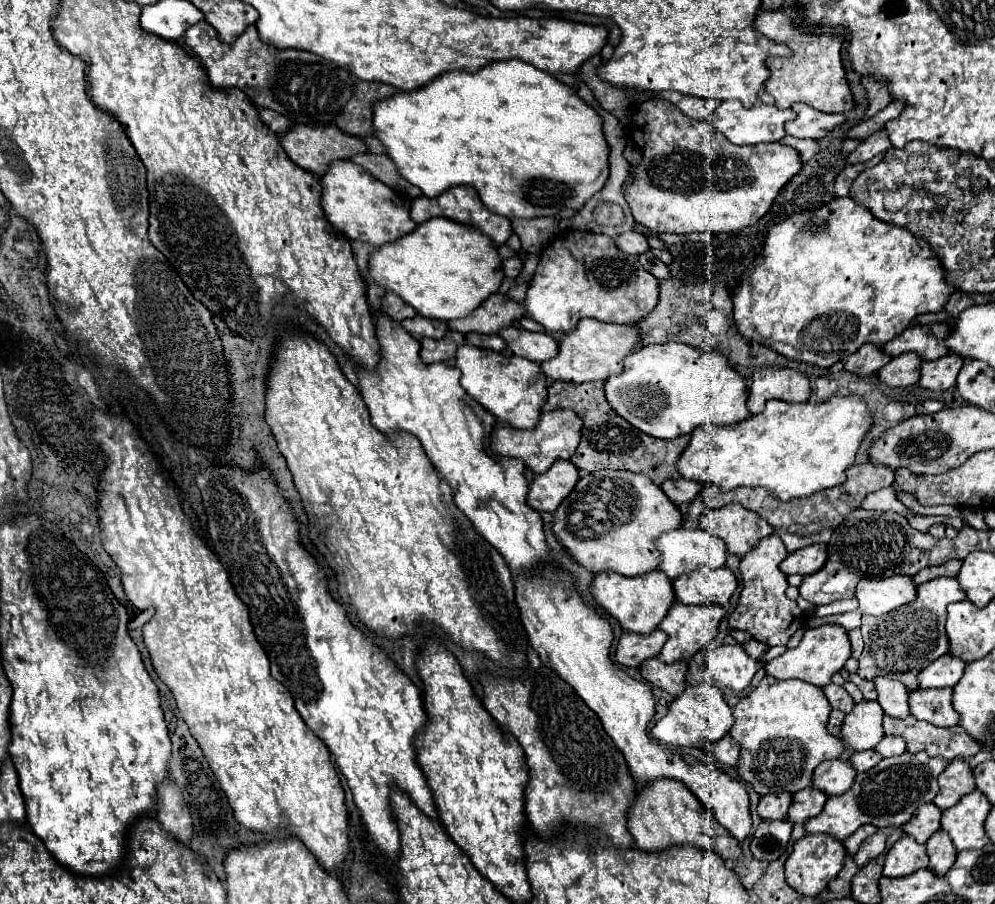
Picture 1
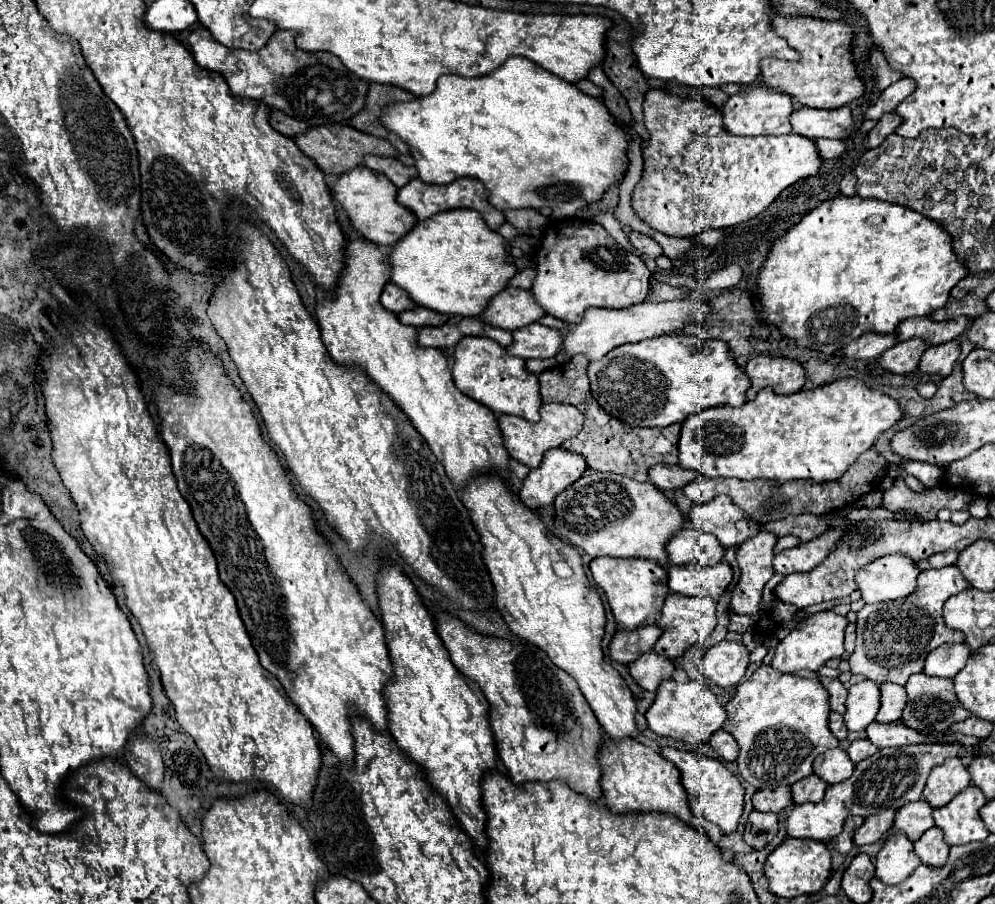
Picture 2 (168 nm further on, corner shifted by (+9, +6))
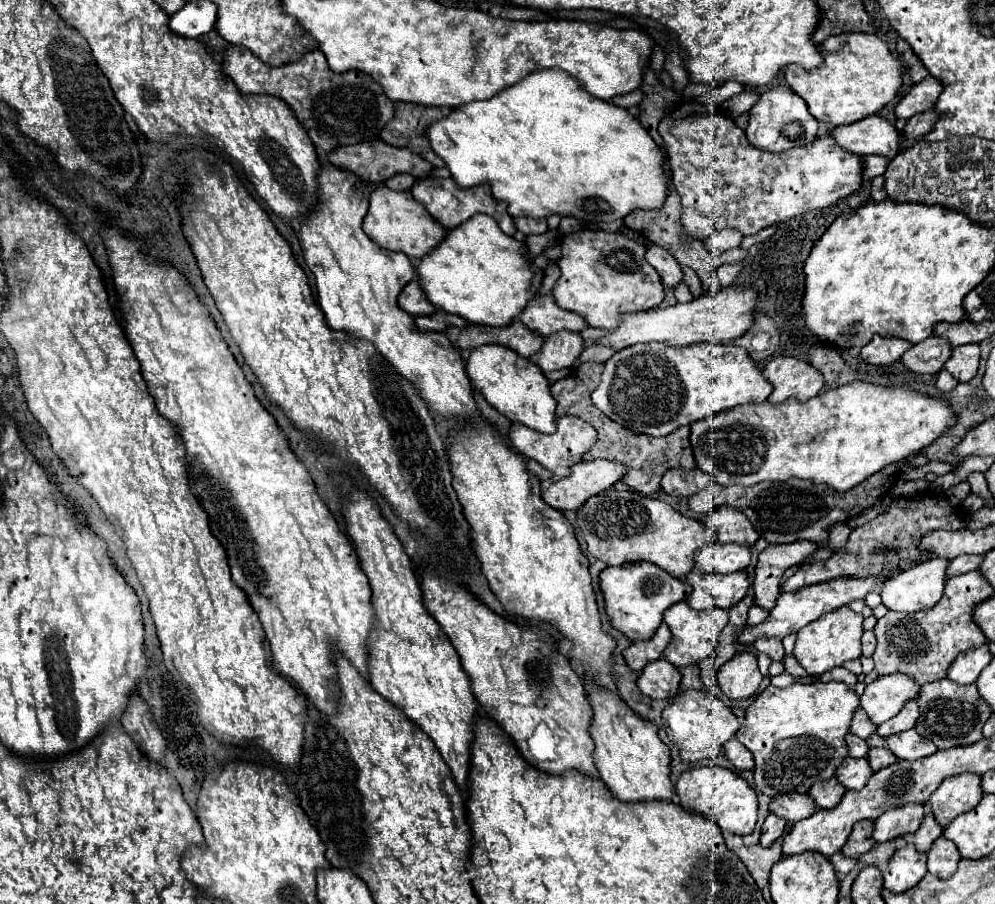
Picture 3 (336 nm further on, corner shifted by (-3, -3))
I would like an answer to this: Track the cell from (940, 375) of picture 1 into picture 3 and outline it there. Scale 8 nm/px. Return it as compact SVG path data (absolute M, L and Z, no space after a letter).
M961 345L953 349L951 359L945 363L945 369L957 379L957 381L969 381L975 377L979 369L979 345Z

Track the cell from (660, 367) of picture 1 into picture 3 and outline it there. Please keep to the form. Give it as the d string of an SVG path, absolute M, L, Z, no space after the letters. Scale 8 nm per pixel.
M637 343L617 351L605 363L601 383L591 399L611 421L635 433L661 437L735 405L763 403L771 391L773 385L763 377L749 353L733 343L697 343L689 347Z

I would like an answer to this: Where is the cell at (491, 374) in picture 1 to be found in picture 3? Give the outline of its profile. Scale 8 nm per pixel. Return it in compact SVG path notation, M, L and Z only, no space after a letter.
M481 345L473 349L467 361L467 375L475 389L509 421L523 423L541 433L553 433L555 421L555 399L549 393L549 381L543 371L529 359L519 357L513 349L503 345Z

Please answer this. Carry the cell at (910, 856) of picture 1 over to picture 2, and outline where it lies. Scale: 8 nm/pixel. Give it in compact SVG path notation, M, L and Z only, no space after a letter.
M893 834L875 856L875 876L885 884L897 884L909 878L919 864L913 842L905 834Z

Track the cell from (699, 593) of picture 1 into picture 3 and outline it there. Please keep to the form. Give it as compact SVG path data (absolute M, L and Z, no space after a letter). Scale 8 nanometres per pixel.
M691 571L687 575L687 583L693 587L687 603L697 611L705 611L709 607L729 609L739 603L749 589L749 579L745 571L729 575Z

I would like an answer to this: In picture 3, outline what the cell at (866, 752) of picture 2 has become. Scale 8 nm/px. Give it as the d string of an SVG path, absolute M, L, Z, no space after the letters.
M881 747L881 749L871 749L867 759L869 759L869 765L871 765L873 771L879 771L879 769L883 769L883 767L889 767L889 765L893 765L893 763L897 761L897 757L895 757L889 749L885 749L885 747Z

